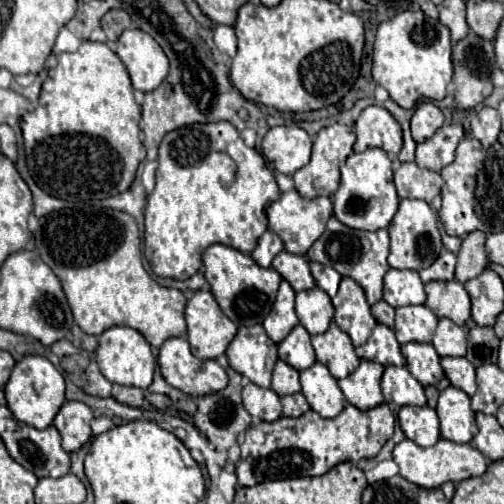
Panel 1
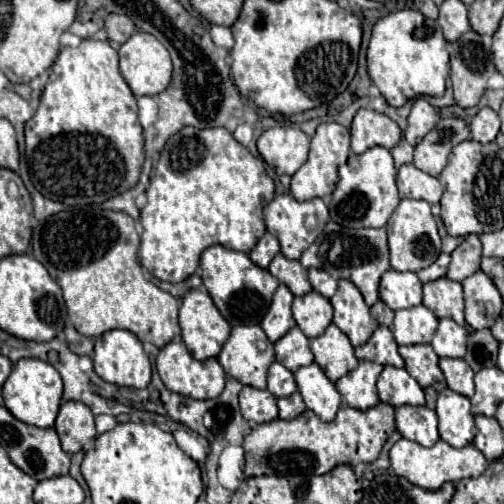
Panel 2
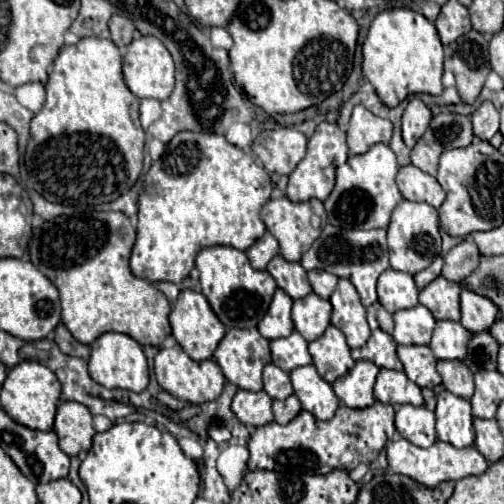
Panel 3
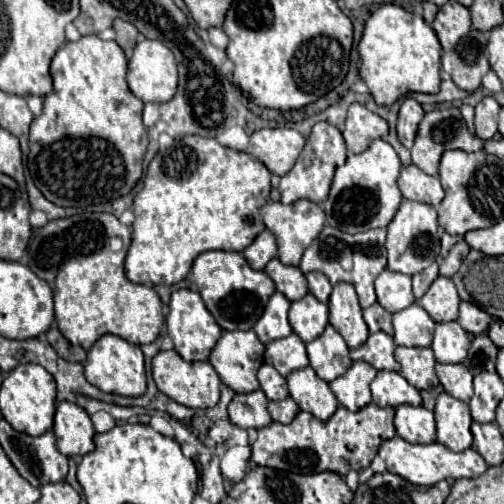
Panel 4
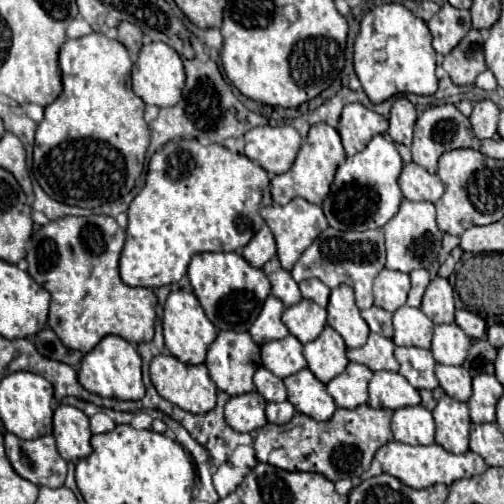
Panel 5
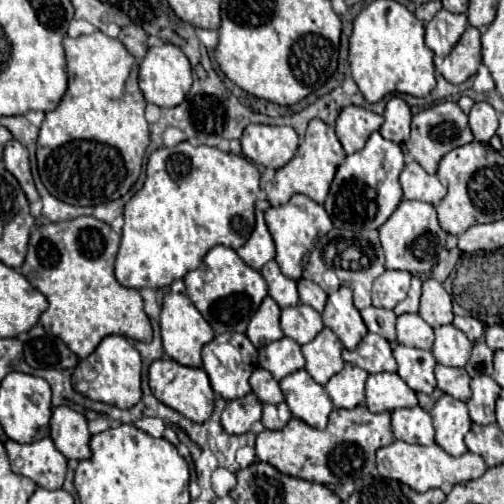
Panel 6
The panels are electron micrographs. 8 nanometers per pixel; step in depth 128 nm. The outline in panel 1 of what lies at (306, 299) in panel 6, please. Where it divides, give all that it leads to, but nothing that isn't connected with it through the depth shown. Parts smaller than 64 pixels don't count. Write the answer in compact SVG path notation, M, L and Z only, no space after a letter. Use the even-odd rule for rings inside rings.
M316 262L310 264L310 270L312 270L312 276L316 278L316 286L322 288L330 298L334 298L338 292L338 284L340 284L342 276L334 268L328 268L328 266L316 264Z

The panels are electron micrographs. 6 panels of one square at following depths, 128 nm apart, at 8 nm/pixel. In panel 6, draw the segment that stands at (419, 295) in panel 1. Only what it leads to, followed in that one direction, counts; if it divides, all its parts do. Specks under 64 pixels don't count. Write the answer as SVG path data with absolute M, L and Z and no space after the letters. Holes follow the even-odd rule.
M386 270L374 280L372 288L372 306L394 310L398 302L404 300L410 288L410 272L392 272Z

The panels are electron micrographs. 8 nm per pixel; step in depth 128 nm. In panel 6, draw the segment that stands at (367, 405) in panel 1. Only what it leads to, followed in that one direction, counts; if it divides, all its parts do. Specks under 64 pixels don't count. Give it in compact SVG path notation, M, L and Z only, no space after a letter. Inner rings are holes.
M346 364L338 374L334 374L328 380L324 388L336 408L356 408L366 400L364 394L366 378L368 378L366 370L354 364Z

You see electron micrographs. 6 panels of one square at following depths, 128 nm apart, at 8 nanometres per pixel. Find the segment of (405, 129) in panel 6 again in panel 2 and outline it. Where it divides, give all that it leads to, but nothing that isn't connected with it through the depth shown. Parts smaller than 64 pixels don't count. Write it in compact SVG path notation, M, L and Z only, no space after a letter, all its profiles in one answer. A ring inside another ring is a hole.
M424 98L416 100L412 104L412 112L408 116L408 130L406 130L406 140L416 146L440 120L438 110Z

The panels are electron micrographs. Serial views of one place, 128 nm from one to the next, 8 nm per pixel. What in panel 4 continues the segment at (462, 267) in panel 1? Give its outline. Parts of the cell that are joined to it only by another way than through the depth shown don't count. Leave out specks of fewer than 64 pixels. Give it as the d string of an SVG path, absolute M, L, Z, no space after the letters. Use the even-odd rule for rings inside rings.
M464 242L456 244L456 246L448 252L448 256L440 262L440 276L446 276L446 278L454 276L454 274L460 270L462 260L468 256L468 250L470 250L470 248L468 248Z

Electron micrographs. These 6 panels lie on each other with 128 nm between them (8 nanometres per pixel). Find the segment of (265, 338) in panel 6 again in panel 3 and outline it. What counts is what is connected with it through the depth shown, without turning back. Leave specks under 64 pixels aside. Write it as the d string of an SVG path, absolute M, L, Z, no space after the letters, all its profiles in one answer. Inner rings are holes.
M278 288L266 316L258 324L258 330L266 340L276 340L292 334L294 324L290 320L290 308L292 308L292 298L286 292L280 292Z

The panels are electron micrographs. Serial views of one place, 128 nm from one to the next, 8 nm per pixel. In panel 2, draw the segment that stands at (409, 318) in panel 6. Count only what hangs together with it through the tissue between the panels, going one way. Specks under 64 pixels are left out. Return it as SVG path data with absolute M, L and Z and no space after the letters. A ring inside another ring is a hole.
M422 304L398 310L394 318L394 338L398 344L430 344L436 328L438 318Z

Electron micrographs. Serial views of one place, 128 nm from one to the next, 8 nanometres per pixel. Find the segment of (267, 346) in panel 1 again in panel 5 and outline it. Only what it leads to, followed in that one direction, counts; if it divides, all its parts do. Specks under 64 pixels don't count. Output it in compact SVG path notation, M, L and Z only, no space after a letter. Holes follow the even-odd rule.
M220 332L218 338L208 348L208 356L204 364L210 372L210 378L216 382L220 390L224 390L230 396L246 394L246 392L256 390L252 376L256 368L260 366L260 346L252 340L248 332Z

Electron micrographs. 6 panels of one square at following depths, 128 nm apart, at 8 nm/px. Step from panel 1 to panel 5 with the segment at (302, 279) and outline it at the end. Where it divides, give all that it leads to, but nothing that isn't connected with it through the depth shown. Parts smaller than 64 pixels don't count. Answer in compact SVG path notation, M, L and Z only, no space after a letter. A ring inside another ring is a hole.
M272 258L264 264L264 272L272 284L272 294L276 298L280 298L286 306L292 306L296 302L302 300L302 294L300 294L300 288L298 288L298 282L292 278L292 274L288 270L282 268L280 260L278 258Z

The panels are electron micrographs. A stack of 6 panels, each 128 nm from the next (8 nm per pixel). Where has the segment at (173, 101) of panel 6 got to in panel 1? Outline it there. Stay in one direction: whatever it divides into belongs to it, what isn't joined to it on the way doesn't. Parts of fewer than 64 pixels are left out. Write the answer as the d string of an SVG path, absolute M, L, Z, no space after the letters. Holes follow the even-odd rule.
M124 30L116 40L116 54L124 62L132 86L152 92L168 74L168 58L156 40L142 30Z

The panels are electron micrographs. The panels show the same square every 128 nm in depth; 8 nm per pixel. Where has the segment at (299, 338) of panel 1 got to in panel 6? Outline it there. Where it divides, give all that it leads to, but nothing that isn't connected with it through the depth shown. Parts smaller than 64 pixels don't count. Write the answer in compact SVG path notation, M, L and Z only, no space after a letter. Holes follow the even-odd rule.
M288 336L262 346L258 350L258 362L276 380L282 380L288 374L302 370L304 364L306 364L306 360L300 352L300 344L292 338L288 338Z

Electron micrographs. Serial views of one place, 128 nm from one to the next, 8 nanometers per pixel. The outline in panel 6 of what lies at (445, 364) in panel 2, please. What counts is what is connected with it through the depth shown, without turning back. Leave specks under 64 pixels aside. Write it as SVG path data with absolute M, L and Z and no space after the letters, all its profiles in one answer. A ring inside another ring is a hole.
M436 364L436 380L438 388L446 394L450 394L456 400L468 402L472 392L470 392L470 376L464 368L450 368Z

